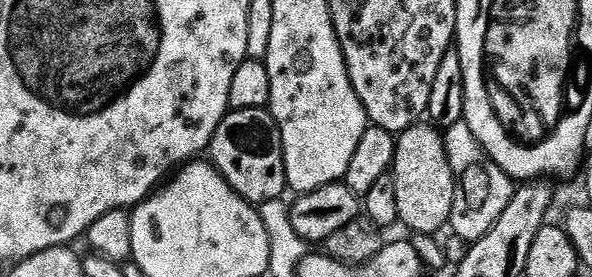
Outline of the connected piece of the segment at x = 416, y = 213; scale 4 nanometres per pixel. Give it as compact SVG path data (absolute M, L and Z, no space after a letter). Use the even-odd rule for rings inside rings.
M421 122L402 134L397 135L394 150L394 165L391 166L390 176L394 179L396 188L396 202L399 221L410 228L409 231L420 234L437 233L436 230L443 228L449 223L452 204L455 202L454 173L451 164L447 160L445 137L440 130L428 125L428 122Z

